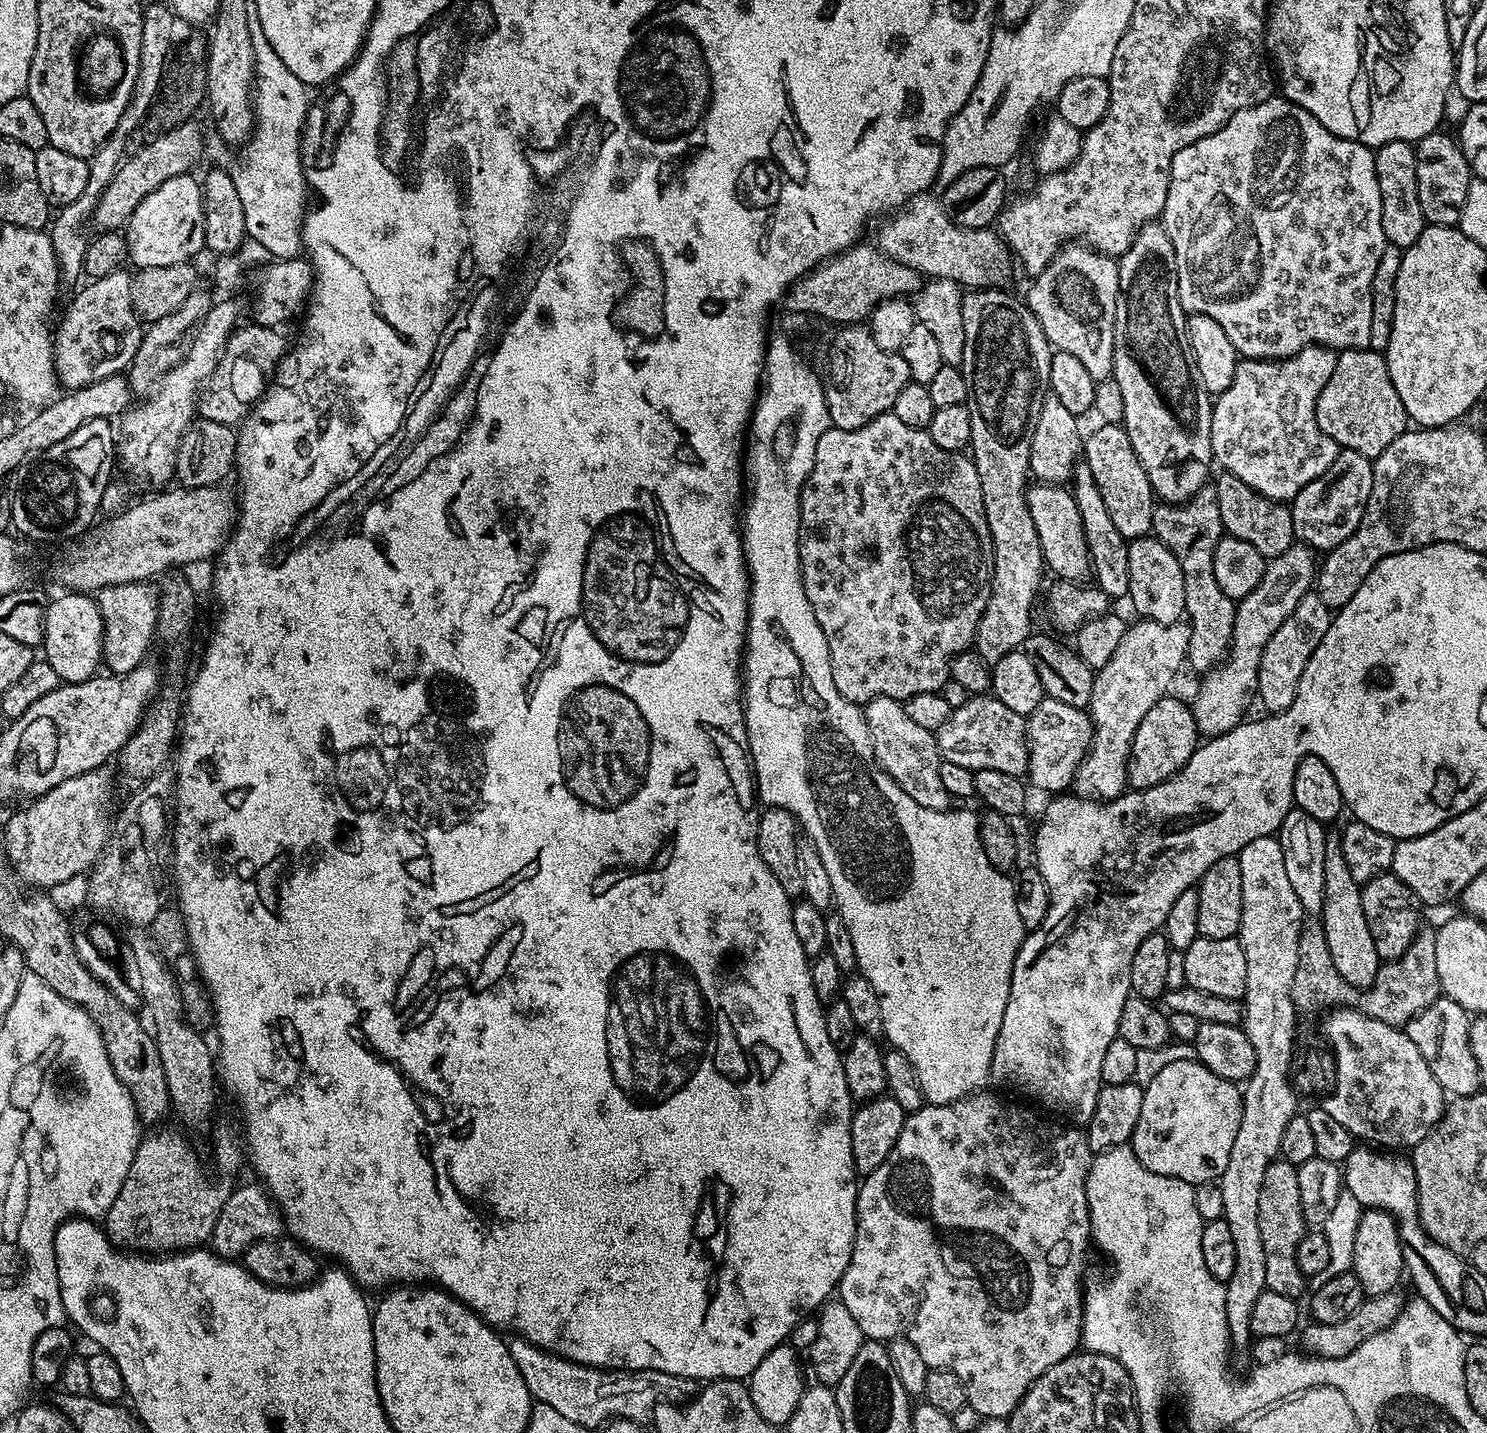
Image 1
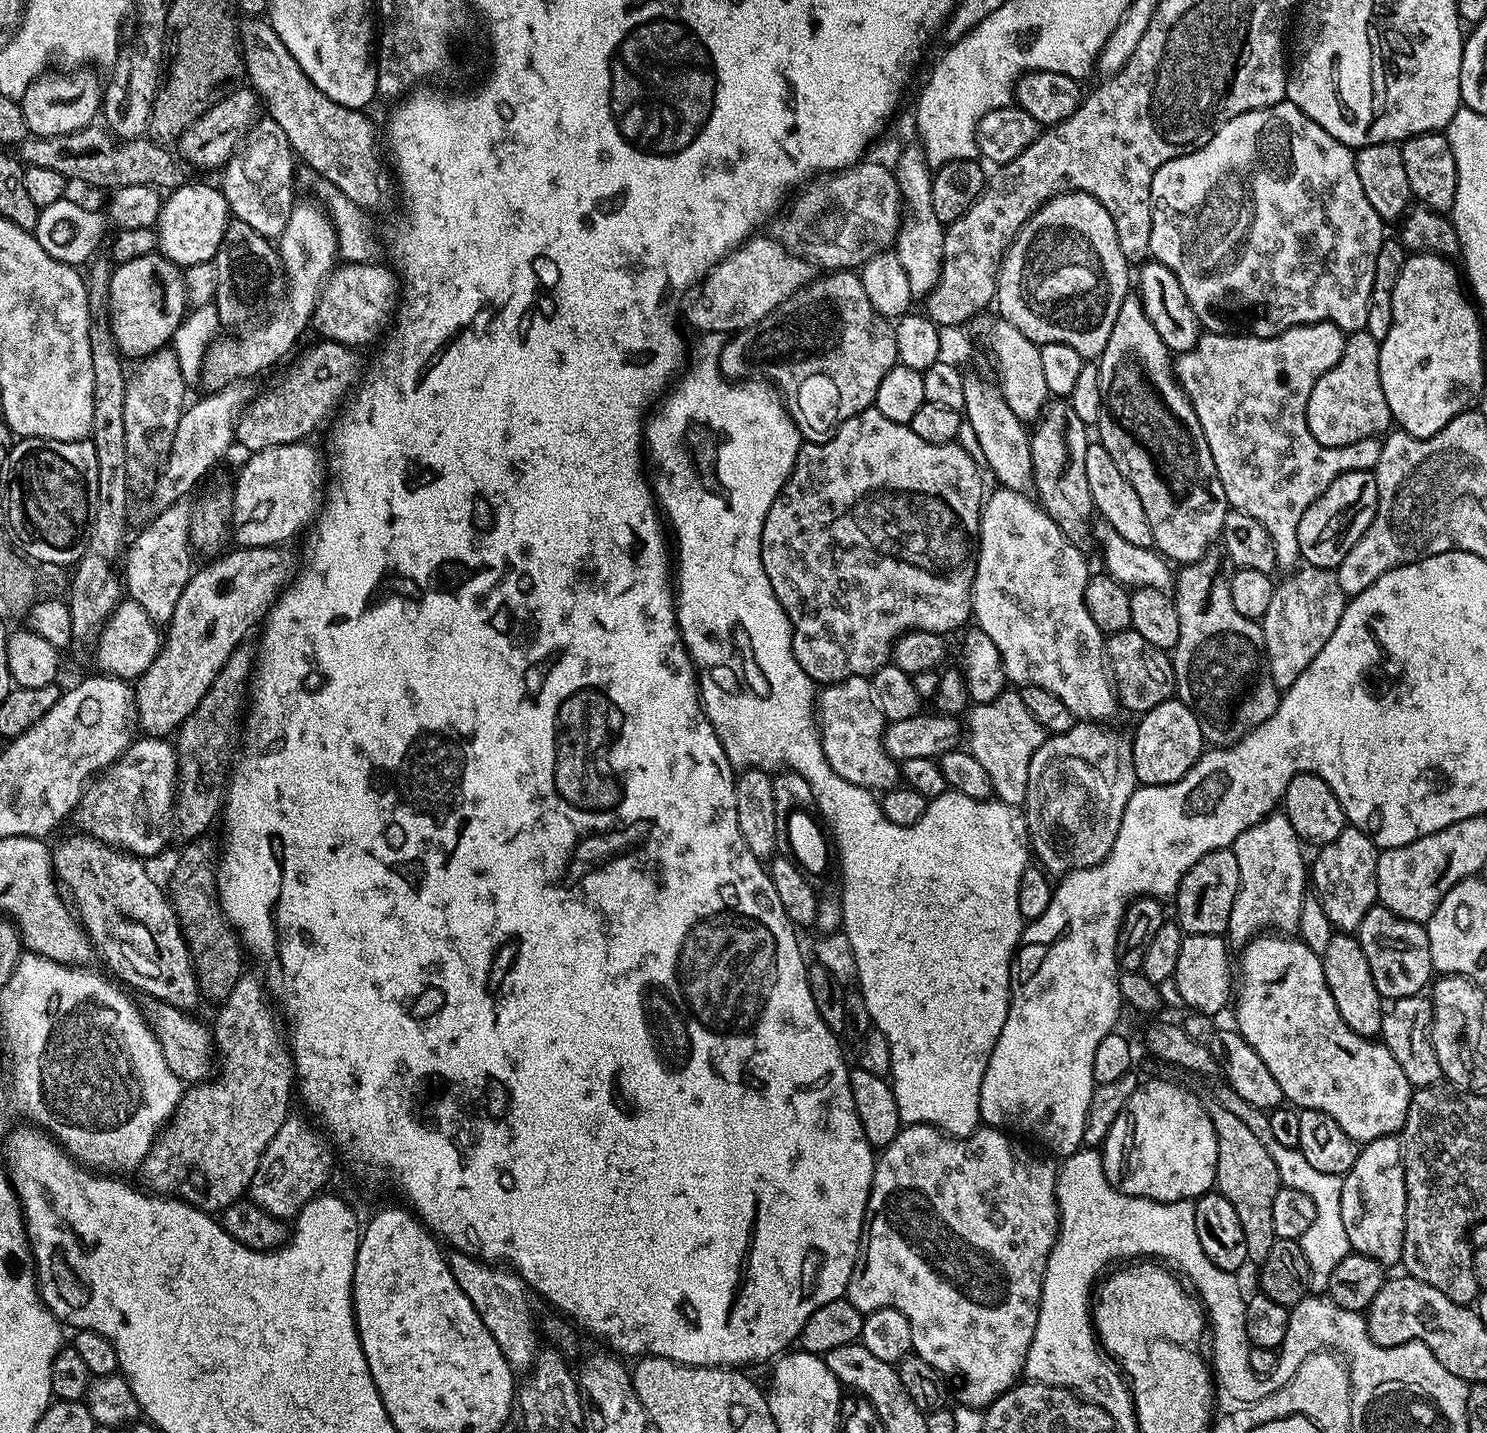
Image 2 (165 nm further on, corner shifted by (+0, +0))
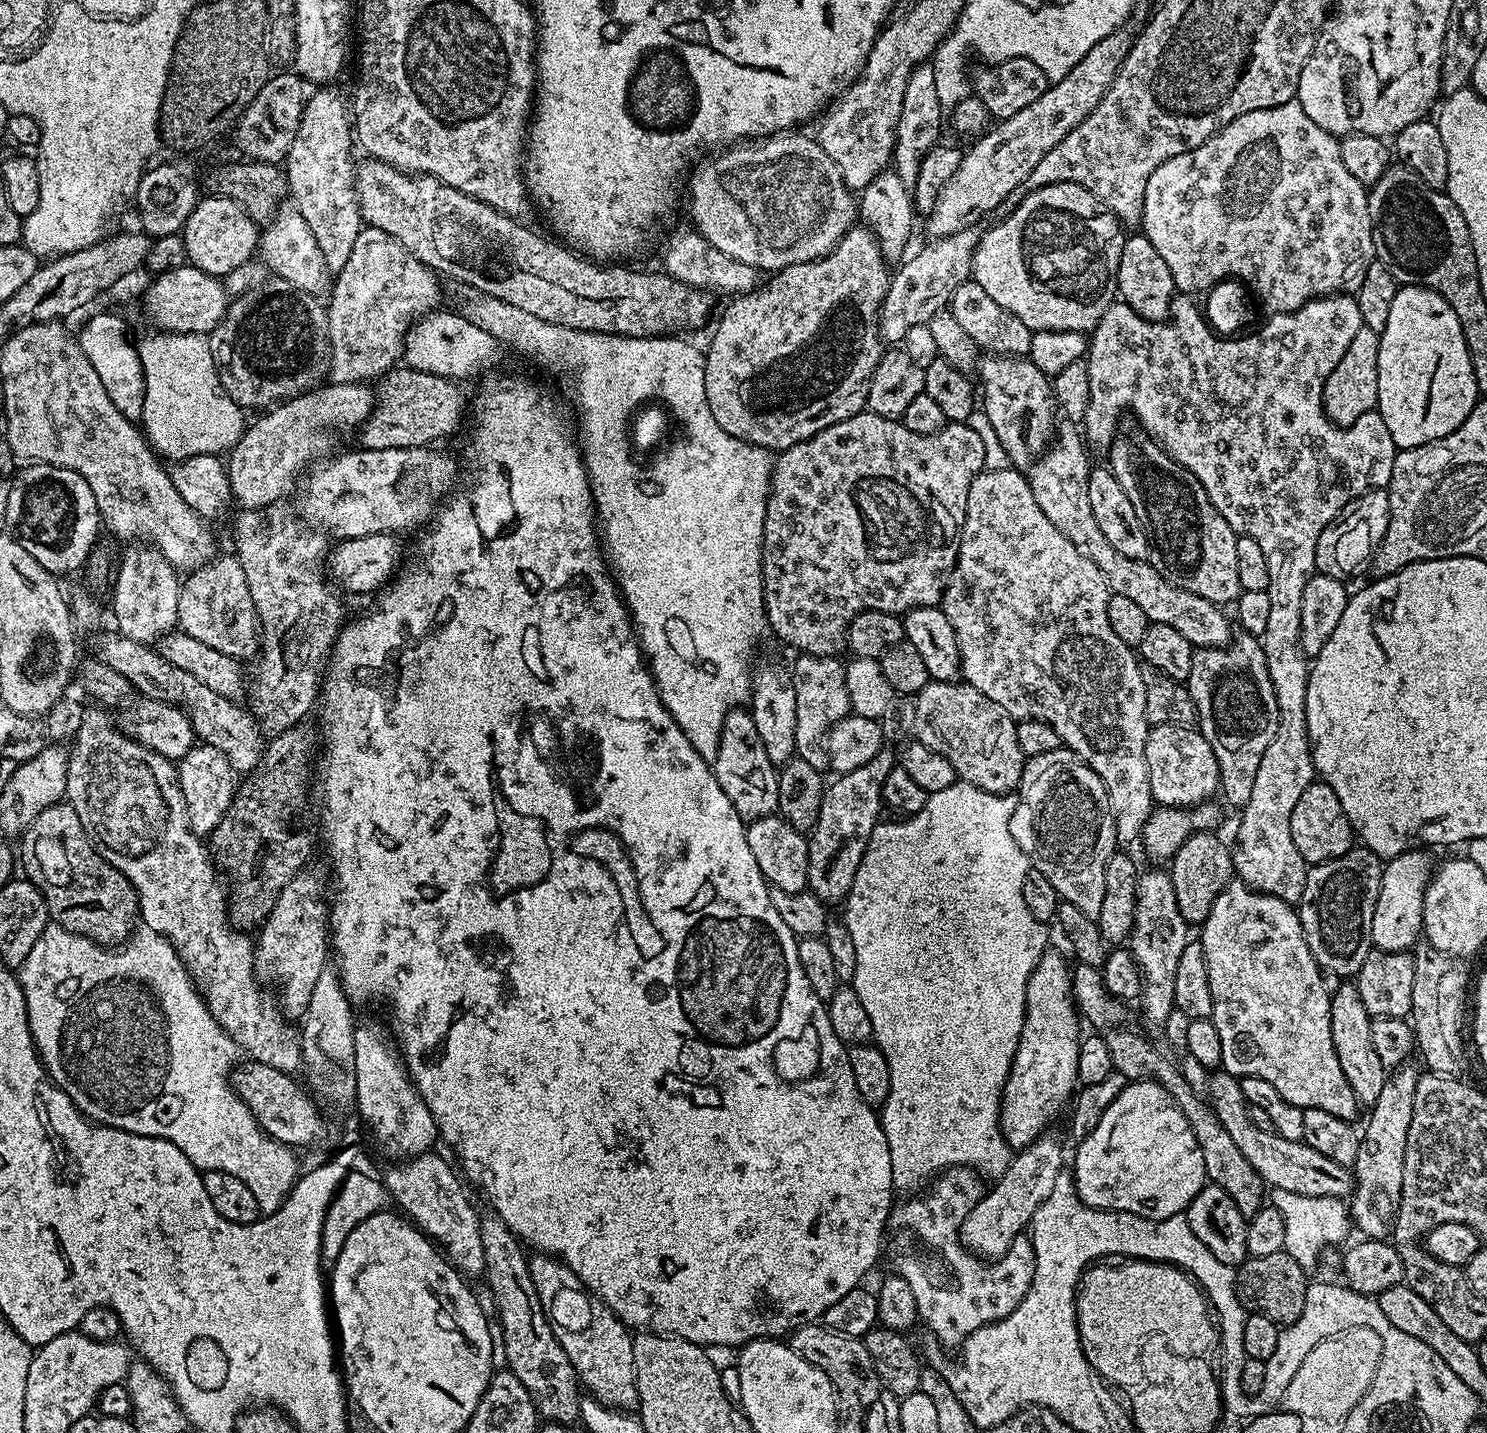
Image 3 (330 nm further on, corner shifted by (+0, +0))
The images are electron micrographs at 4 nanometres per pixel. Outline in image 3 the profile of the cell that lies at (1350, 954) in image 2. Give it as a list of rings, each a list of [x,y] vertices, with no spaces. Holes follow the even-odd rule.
[[[1344,982],[1340,989],[1331,993],[1330,1002],[1330,1038],[1334,1038],[1334,1054],[1338,1054],[1338,1066],[1350,1082],[1356,1101],[1361,1106],[1370,1106],[1378,1102],[1378,1094],[1386,1082],[1389,1069],[1382,1066],[1382,1058],[1374,1051],[1374,1042],[1370,1035],[1370,1026],[1374,1017],[1368,1013],[1362,1003],[1362,994],[1358,994],[1355,983]]]

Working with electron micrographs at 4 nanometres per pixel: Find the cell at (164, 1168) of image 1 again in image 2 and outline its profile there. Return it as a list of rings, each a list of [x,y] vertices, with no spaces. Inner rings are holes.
[[[245,974],[234,986],[234,990],[230,990],[230,998],[219,1005],[220,1013],[211,1029],[214,1048],[218,1053],[218,1072],[224,1075],[224,1080],[212,1078],[191,1085],[181,1095],[176,1113],[152,1143],[152,1149],[138,1169],[139,1175],[144,1175],[145,1182],[149,1184],[147,1187],[153,1193],[171,1194],[209,1214],[223,1213],[225,1208],[247,1193],[254,1178],[254,1170],[258,1170],[258,1162],[262,1162],[262,1154],[266,1146],[270,1146],[270,1138],[282,1130],[282,1122],[289,1118],[288,1103],[292,1096],[294,1100],[294,1069],[290,1045],[282,1031],[281,1021],[274,1008],[272,1013],[268,1000],[269,989],[260,985],[258,977]]]

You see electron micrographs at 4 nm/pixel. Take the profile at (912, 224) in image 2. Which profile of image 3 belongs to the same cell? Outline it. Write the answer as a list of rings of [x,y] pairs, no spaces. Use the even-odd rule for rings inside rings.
[[[931,63],[919,64],[906,82],[906,95],[902,97],[902,114],[896,127],[896,148],[892,151],[894,171],[909,186],[915,185],[920,177],[924,156],[935,144],[941,143],[940,127],[946,124],[946,109],[938,98]]]

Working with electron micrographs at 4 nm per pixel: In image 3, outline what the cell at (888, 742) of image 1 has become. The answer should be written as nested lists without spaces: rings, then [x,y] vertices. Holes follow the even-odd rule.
[[[800,654],[790,664],[798,726],[796,727],[796,755],[819,770],[829,767],[826,737],[828,731],[849,715],[850,694],[846,692],[845,661],[834,656],[809,656]]]

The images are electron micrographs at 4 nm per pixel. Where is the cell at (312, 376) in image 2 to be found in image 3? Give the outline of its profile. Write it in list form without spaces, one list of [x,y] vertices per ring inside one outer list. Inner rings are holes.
[[[396,366],[384,373],[379,384],[380,389],[377,387],[374,392],[372,413],[358,428],[358,444],[361,448],[390,450],[432,446],[440,442],[436,440],[458,431],[460,419],[463,416],[465,419],[466,404],[464,408],[461,385],[455,380],[449,380],[447,376]]]

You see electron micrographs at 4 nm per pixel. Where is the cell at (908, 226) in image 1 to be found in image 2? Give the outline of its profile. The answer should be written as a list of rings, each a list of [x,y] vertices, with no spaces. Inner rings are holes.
[[[854,164],[843,172],[824,174],[805,183],[795,196],[792,209],[779,217],[781,220],[778,239],[789,252],[801,256],[813,265],[821,264],[824,270],[856,270],[872,256],[895,245],[902,219],[902,201],[895,171],[889,165],[887,168],[884,164]]]

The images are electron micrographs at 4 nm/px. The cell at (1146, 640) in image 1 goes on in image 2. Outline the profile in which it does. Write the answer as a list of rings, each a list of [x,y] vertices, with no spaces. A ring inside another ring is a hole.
[[[1078,722],[1070,730],[1066,730],[1061,736],[1049,735],[1038,746],[1034,758],[1030,758],[1030,778],[1028,779],[1028,788],[1030,789],[1030,805],[1033,812],[1030,812],[1030,848],[1042,865],[1045,872],[1049,874],[1063,874],[1073,872],[1079,868],[1092,868],[1100,864],[1110,854],[1114,846],[1114,838],[1118,838],[1118,826],[1122,822],[1122,814],[1126,810],[1126,802],[1130,802],[1132,793],[1138,787],[1138,781],[1134,774],[1134,762],[1132,761],[1132,746],[1127,739],[1115,736],[1112,732],[1107,732],[1107,727],[1101,726],[1096,722]]]

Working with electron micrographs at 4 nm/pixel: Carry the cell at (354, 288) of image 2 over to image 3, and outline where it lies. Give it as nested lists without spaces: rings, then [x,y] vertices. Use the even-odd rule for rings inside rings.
[[[433,310],[419,317],[408,329],[404,338],[404,356],[407,367],[422,370],[426,374],[447,376],[449,380],[465,382],[471,376],[480,376],[500,364],[502,346],[482,326],[474,326],[455,310]]]

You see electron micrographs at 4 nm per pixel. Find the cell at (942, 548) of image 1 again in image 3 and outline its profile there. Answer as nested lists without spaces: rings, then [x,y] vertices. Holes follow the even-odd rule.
[[[867,410],[854,414],[850,418],[846,418],[842,422],[838,422],[834,426],[830,426],[826,430],[822,430],[818,434],[814,434],[808,440],[798,442],[794,446],[783,449],[775,457],[772,466],[772,485],[768,491],[768,505],[766,506],[766,518],[764,519],[764,541],[762,542],[762,574],[764,575],[764,615],[766,617],[767,627],[773,632],[778,639],[784,644],[789,644],[795,651],[800,654],[809,656],[834,656],[839,657],[840,651],[847,649],[848,645],[848,627],[850,627],[852,619],[862,611],[886,611],[897,614],[908,612],[912,608],[921,608],[922,606],[930,606],[931,604],[939,605],[944,598],[944,587],[948,584],[948,577],[952,574],[952,568],[956,564],[958,558],[958,550],[960,549],[960,535],[964,529],[966,522],[966,506],[970,498],[970,482],[974,482],[974,478],[979,472],[985,471],[984,459],[986,453],[982,447],[982,438],[978,438],[978,434],[974,434],[974,430],[970,430],[970,426],[966,422],[949,422],[945,424],[942,430],[938,430],[938,434],[914,434],[914,430],[906,430],[906,426],[899,419],[890,416],[879,416]]]

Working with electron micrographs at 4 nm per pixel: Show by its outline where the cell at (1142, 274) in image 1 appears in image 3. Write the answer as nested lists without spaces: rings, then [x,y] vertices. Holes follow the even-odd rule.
[[[1139,426],[1121,427],[1112,438],[1107,463],[1112,469],[1114,478],[1122,482],[1122,490],[1134,502],[1134,510],[1138,510],[1138,518],[1144,523],[1148,535],[1148,563],[1174,586],[1186,590],[1190,594],[1198,594],[1198,598],[1206,598],[1211,604],[1228,606],[1240,595],[1242,589],[1238,582],[1238,550],[1236,537],[1232,527],[1218,514],[1218,510],[1210,502],[1202,482],[1190,474],[1168,455],[1149,433]]]

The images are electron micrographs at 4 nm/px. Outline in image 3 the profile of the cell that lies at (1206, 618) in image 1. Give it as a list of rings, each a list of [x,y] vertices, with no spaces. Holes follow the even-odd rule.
[[[1240,634],[1240,637],[1235,640],[1236,637],[1231,643],[1222,648],[1196,648],[1192,653],[1190,674],[1186,681],[1186,687],[1190,698],[1194,698],[1198,731],[1204,735],[1206,742],[1210,742],[1210,746],[1214,750],[1214,758],[1218,758],[1218,770],[1220,771],[1219,791],[1222,796],[1224,792],[1225,798],[1236,807],[1236,810],[1242,810],[1246,806],[1246,802],[1250,802],[1254,777],[1258,775],[1258,762],[1262,762],[1262,754],[1266,754],[1266,746],[1270,746],[1270,742],[1274,742],[1274,734],[1278,734],[1278,698],[1274,696],[1274,682],[1270,682],[1270,670],[1266,670],[1266,654],[1264,653],[1263,643],[1257,637],[1247,634]]]

